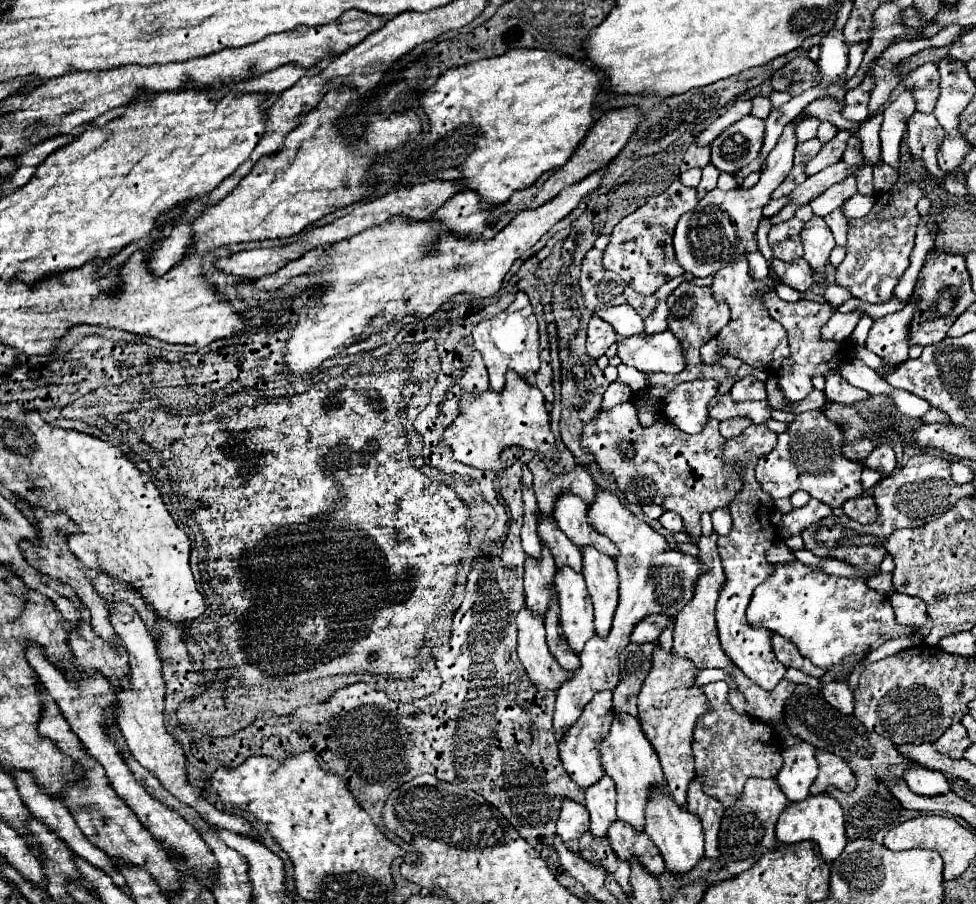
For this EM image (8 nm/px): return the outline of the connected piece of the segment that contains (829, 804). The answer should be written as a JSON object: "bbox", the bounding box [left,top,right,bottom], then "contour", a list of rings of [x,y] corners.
{"bbox":[776,794,848,862],"contour":[[[828,794],[808,796],[804,802],[790,802],[776,824],[776,838],[784,844],[794,844],[802,840],[814,840],[820,846],[820,854],[826,862],[834,862],[840,852],[844,850],[848,838],[844,832],[844,816],[842,808],[834,798],[828,798]]]}

